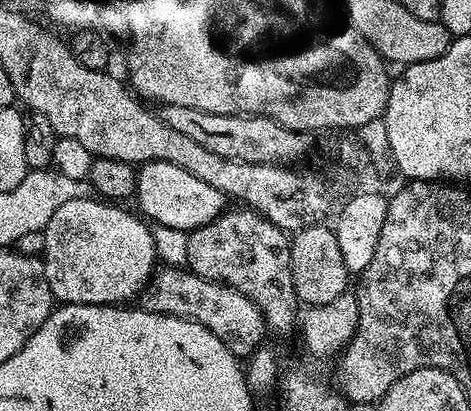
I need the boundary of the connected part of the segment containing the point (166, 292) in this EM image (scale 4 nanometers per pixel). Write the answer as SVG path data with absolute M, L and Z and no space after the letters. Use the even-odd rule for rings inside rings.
M164 265L151 275L141 295L142 309L155 314L168 314L178 318L188 318L213 332L221 344L229 348L235 357L246 360L264 345L263 337L268 337L267 321L262 312L241 292L220 282L192 274L190 269Z

